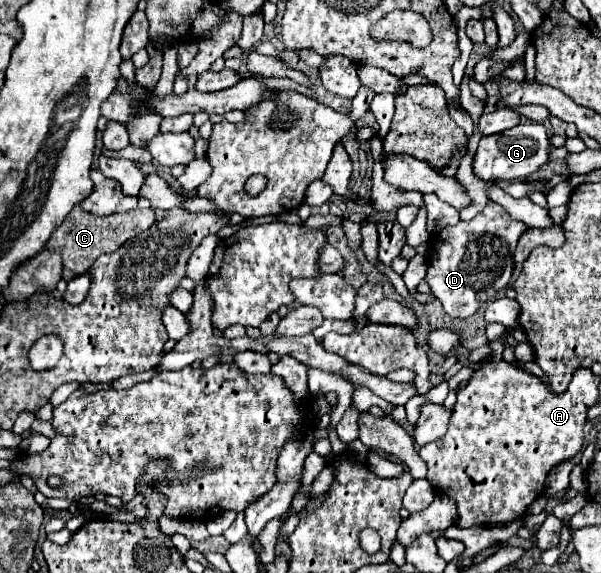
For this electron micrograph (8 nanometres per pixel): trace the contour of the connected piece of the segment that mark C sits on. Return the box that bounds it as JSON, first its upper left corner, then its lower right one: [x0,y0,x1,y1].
[46,204,156,274]

